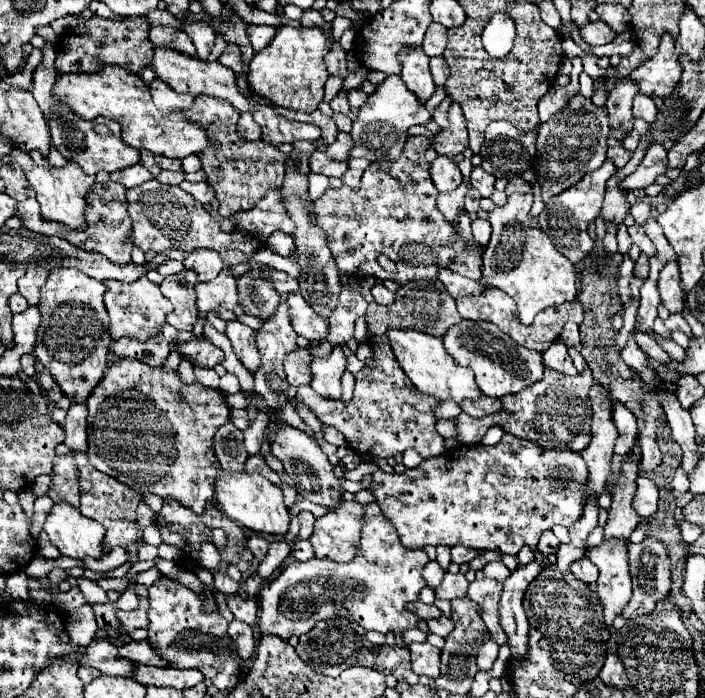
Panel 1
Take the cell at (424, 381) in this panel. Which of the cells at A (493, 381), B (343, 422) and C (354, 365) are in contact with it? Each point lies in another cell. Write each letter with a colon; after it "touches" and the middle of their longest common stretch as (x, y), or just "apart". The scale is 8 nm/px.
A: touches (462, 365)
B: touches (406, 374)
C: apart

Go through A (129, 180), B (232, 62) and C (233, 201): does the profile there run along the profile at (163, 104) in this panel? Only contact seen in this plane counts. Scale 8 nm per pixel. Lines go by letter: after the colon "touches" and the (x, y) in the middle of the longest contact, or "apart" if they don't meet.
A: apart
B: apart
C: touches (190, 106)

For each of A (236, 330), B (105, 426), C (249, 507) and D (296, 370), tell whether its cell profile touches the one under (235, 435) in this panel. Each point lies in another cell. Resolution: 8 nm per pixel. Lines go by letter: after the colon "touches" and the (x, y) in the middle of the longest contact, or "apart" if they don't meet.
A: apart
B: touches (213, 444)
C: touches (231, 471)
D: apart

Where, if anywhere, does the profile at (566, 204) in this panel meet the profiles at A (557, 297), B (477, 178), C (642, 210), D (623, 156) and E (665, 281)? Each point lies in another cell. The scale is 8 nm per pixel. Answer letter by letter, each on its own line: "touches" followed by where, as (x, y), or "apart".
A: touches (553, 243)
B: apart
C: apart
D: touches (612, 162)
E: apart

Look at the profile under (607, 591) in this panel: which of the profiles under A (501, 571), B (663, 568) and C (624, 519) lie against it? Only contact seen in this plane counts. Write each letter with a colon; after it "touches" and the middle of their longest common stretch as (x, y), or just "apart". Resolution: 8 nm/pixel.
A: apart
B: touches (630, 578)
C: touches (616, 538)

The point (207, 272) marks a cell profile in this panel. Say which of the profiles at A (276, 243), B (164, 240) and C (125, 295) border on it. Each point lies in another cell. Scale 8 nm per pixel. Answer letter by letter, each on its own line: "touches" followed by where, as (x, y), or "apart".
A: apart
B: touches (212, 249)
C: apart

